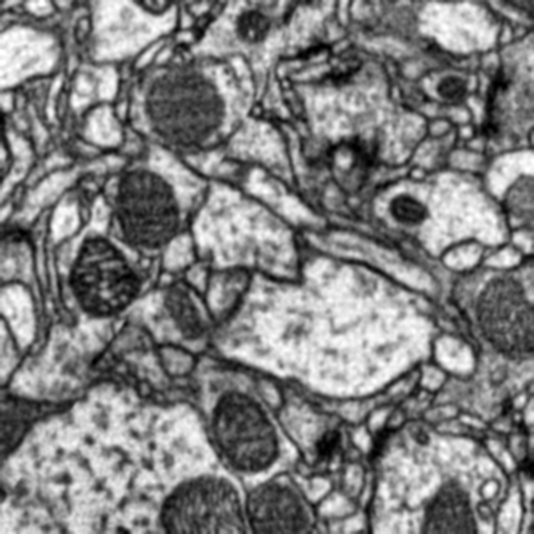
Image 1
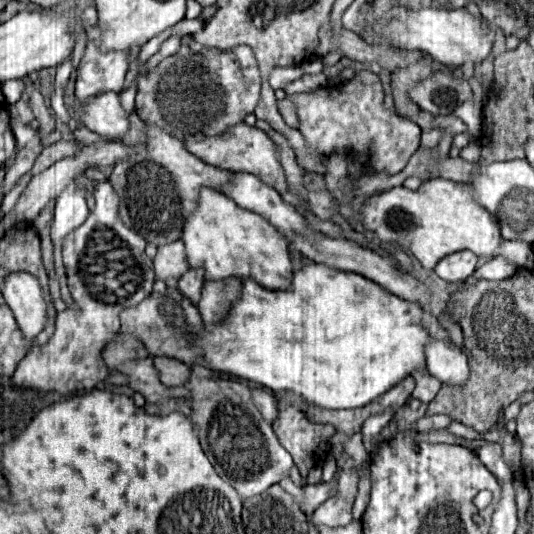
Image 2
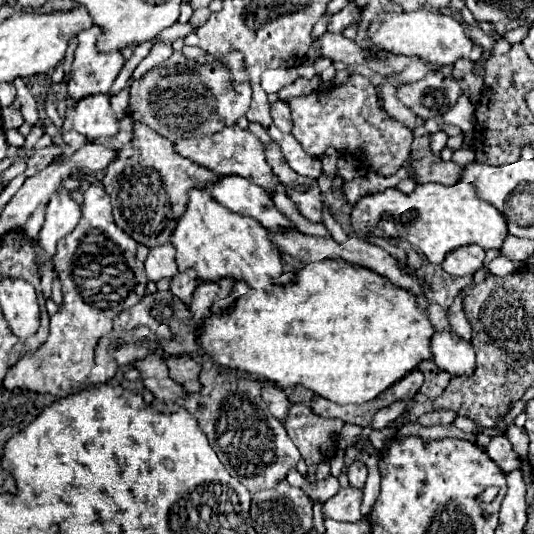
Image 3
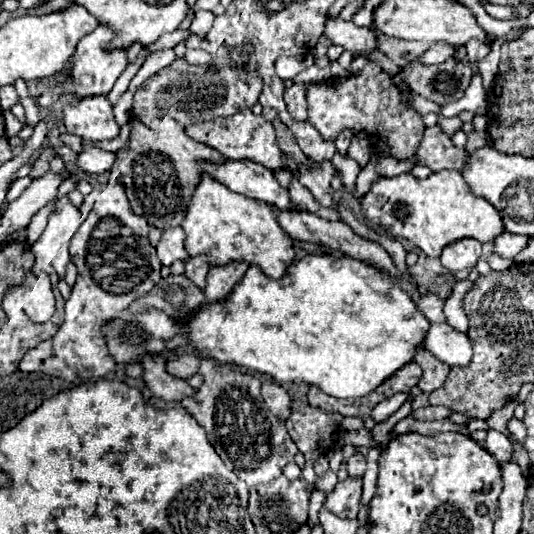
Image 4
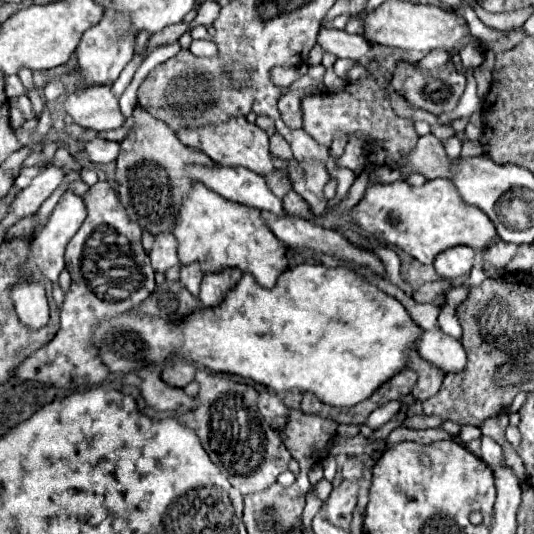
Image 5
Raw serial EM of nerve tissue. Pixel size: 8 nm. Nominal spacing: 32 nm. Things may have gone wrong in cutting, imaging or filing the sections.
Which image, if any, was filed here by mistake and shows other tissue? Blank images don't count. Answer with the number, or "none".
none

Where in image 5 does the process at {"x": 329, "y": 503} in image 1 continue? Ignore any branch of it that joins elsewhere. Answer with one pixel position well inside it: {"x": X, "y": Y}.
{"x": 344, "y": 498}

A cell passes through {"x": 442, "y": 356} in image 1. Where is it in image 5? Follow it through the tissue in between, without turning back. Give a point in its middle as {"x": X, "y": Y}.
{"x": 436, "y": 347}

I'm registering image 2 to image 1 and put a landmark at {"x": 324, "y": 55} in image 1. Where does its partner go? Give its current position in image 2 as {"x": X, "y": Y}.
{"x": 318, "y": 65}

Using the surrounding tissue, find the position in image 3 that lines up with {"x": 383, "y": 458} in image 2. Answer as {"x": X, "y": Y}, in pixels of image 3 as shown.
{"x": 391, "y": 454}

